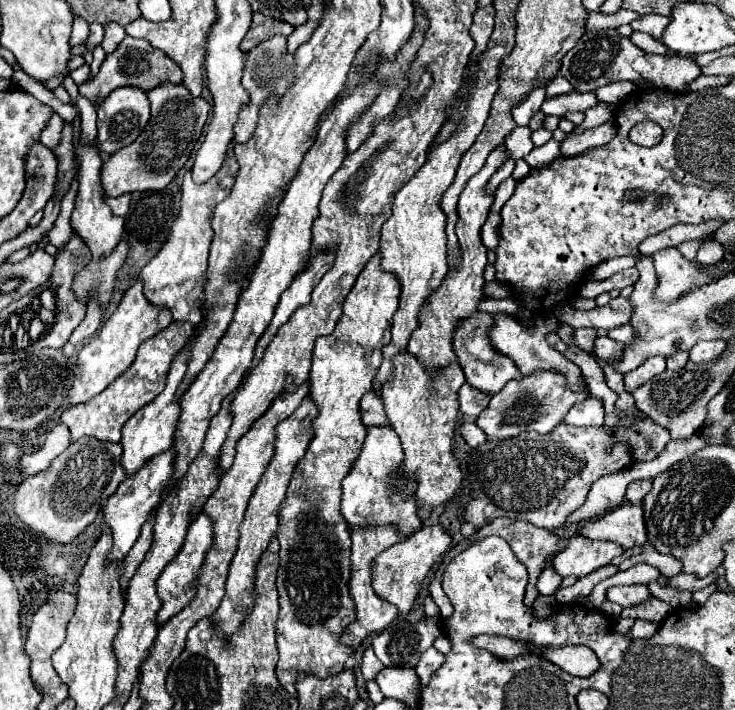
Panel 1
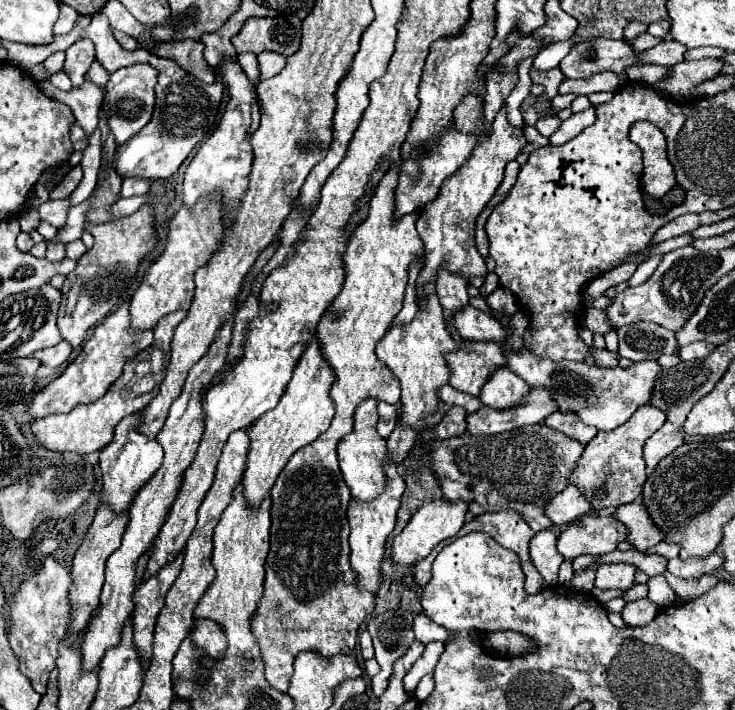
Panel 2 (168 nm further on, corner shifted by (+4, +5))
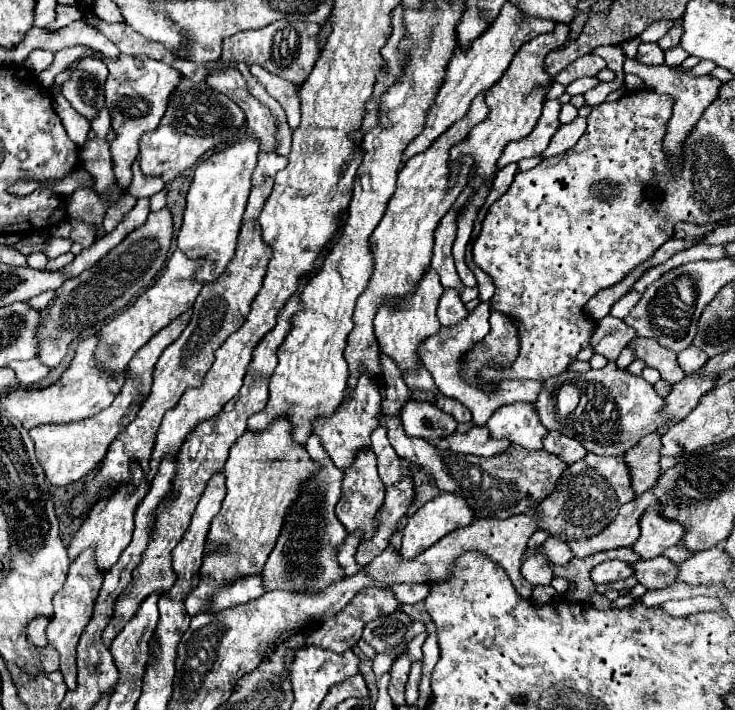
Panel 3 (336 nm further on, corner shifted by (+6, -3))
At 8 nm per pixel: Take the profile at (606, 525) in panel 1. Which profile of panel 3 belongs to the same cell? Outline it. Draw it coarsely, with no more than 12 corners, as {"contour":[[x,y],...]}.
{"contour":[[657,508],[639,520],[641,536],[631,546],[643,560],[681,542],[685,528],[667,522]]}

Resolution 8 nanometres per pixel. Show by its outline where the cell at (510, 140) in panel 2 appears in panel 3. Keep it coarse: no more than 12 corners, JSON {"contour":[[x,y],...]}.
{"contour":[[569,26],[531,38],[485,92],[489,116],[451,148],[449,182],[473,158],[471,196],[509,142],[537,124],[543,60]]}

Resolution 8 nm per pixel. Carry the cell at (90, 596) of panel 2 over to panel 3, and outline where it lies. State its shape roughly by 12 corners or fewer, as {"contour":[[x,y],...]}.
{"contour":[[83,550],[53,598],[47,640],[77,684],[77,642],[103,584],[95,550]]}

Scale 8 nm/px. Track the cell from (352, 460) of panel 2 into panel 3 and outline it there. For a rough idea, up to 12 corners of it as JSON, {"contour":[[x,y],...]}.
{"contour":[[367,376],[315,434],[339,470],[369,448],[381,416]]}

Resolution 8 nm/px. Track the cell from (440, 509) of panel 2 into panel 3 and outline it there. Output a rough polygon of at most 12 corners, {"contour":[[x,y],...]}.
{"contour":[[437,496],[403,530],[399,554],[423,554],[467,526],[473,510],[461,496]]}

